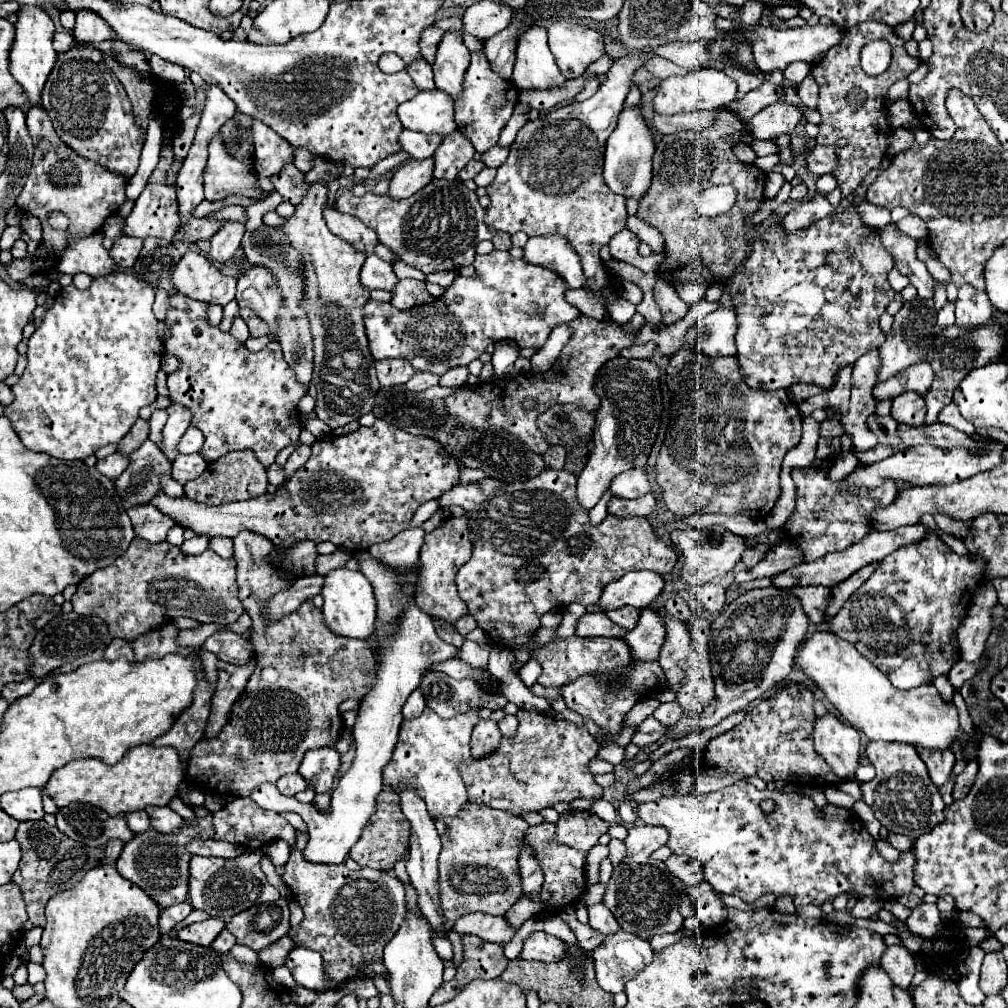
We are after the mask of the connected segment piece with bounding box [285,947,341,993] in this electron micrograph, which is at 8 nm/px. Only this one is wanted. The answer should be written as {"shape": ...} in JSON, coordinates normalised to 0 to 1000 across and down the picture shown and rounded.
{"shape":[[[293,939],[287,945],[283,957],[287,959],[287,963],[293,969],[295,977],[299,977],[299,979],[311,981],[314,985],[322,985],[322,983],[338,979],[336,975],[328,973],[328,969],[324,969],[316,945],[307,943],[303,939]]]}

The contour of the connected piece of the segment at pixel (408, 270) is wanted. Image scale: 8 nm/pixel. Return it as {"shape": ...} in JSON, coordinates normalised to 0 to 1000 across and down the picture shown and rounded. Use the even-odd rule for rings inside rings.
{"shape":[[[390,253],[390,269],[396,277],[402,277],[402,275],[408,275],[408,277],[416,277],[416,279],[422,279],[422,273],[420,269],[404,263],[396,253]]]}

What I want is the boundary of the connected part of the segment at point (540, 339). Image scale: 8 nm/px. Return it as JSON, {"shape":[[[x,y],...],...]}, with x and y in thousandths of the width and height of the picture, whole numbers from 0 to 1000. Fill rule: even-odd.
{"shape":[[[503,249],[471,253],[469,263],[473,269],[471,275],[451,275],[449,283],[445,283],[438,295],[404,309],[396,309],[388,301],[366,297],[360,311],[370,354],[404,356],[412,368],[439,372],[449,364],[463,364],[485,340],[503,334],[511,338],[513,344],[535,346],[551,322],[574,314],[574,307],[559,297],[563,281],[541,265],[509,257]]]}

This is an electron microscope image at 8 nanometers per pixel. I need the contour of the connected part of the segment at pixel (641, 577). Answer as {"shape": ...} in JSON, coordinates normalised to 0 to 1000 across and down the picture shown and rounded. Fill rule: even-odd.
{"shape":[[[624,566],[614,576],[606,576],[594,594],[598,606],[626,600],[632,604],[644,602],[658,586],[660,576],[656,570],[646,566]]]}

